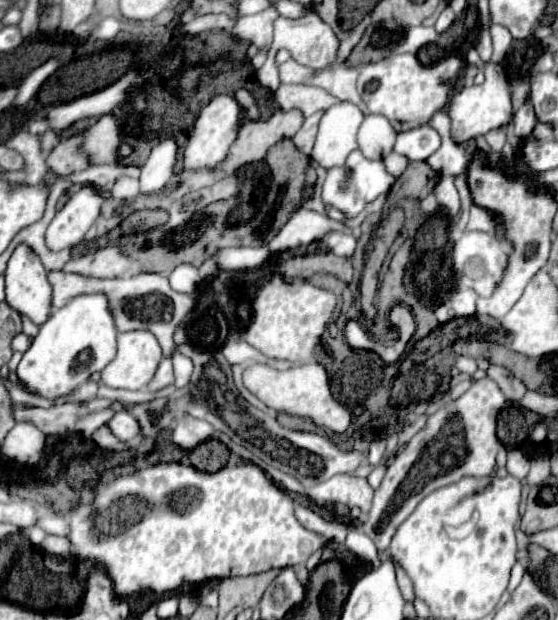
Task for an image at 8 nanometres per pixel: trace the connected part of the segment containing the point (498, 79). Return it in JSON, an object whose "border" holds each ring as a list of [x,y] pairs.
{"border":[[[497,63],[487,65],[485,67],[485,81],[481,85],[463,87],[463,91],[455,93],[447,111],[449,111],[451,121],[453,121],[451,137],[457,143],[487,135],[493,129],[507,127],[513,121],[513,101],[511,101],[511,87],[507,83],[505,71]]]}

